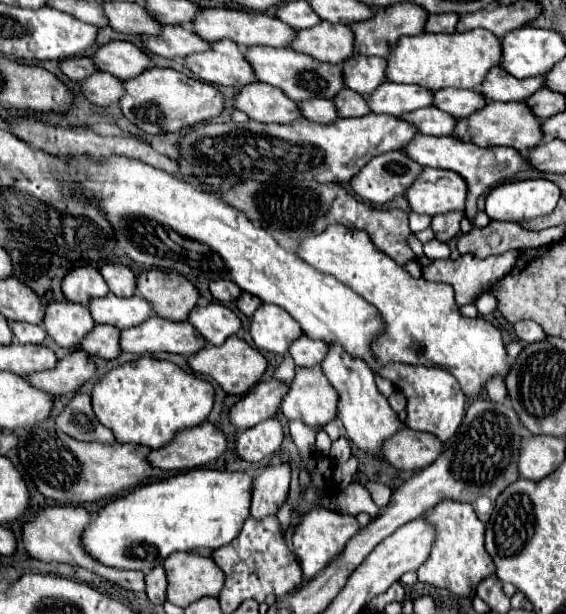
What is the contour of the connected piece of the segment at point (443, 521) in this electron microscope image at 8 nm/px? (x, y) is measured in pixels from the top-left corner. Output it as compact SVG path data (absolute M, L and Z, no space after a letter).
M453 499L439 501L423 517L435 527L435 541L429 559L417 569L419 581L451 591L457 597L467 597L471 587L477 587L479 581L495 573L495 565L483 545L485 525L479 521L469 503L459 503Z

